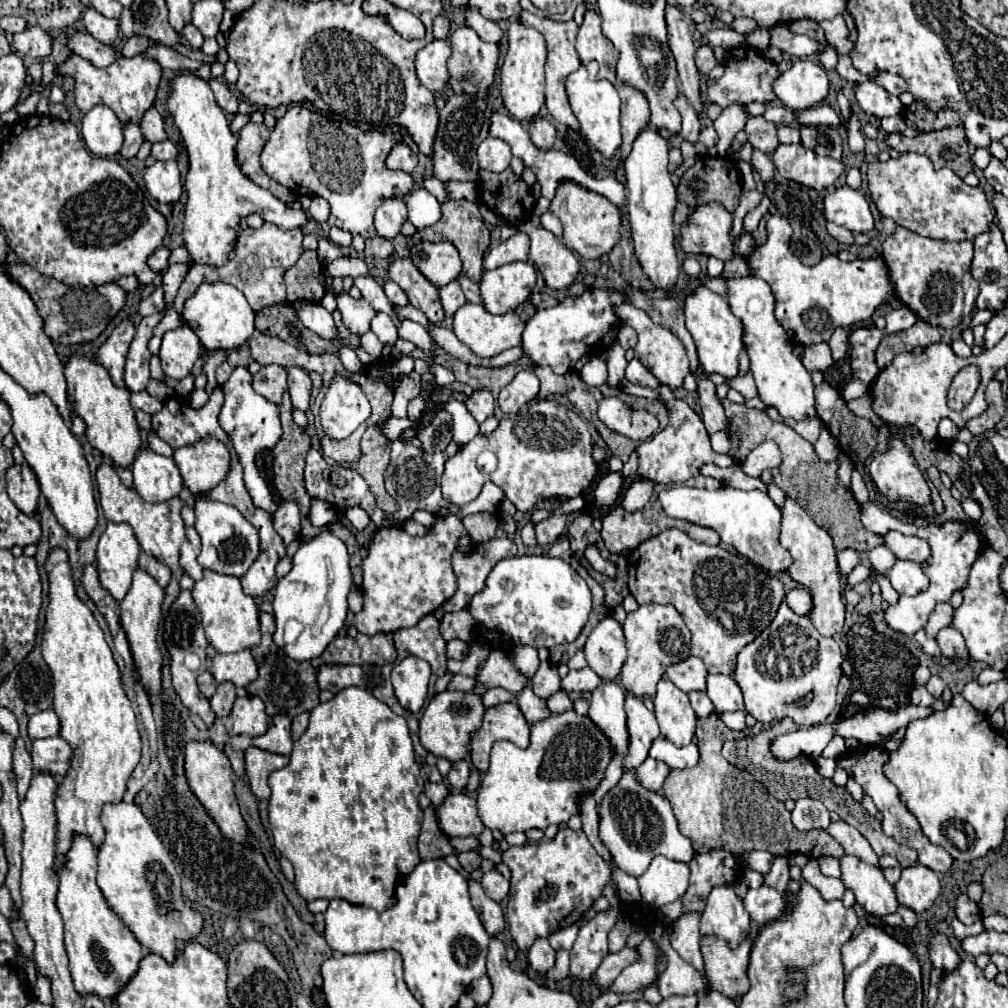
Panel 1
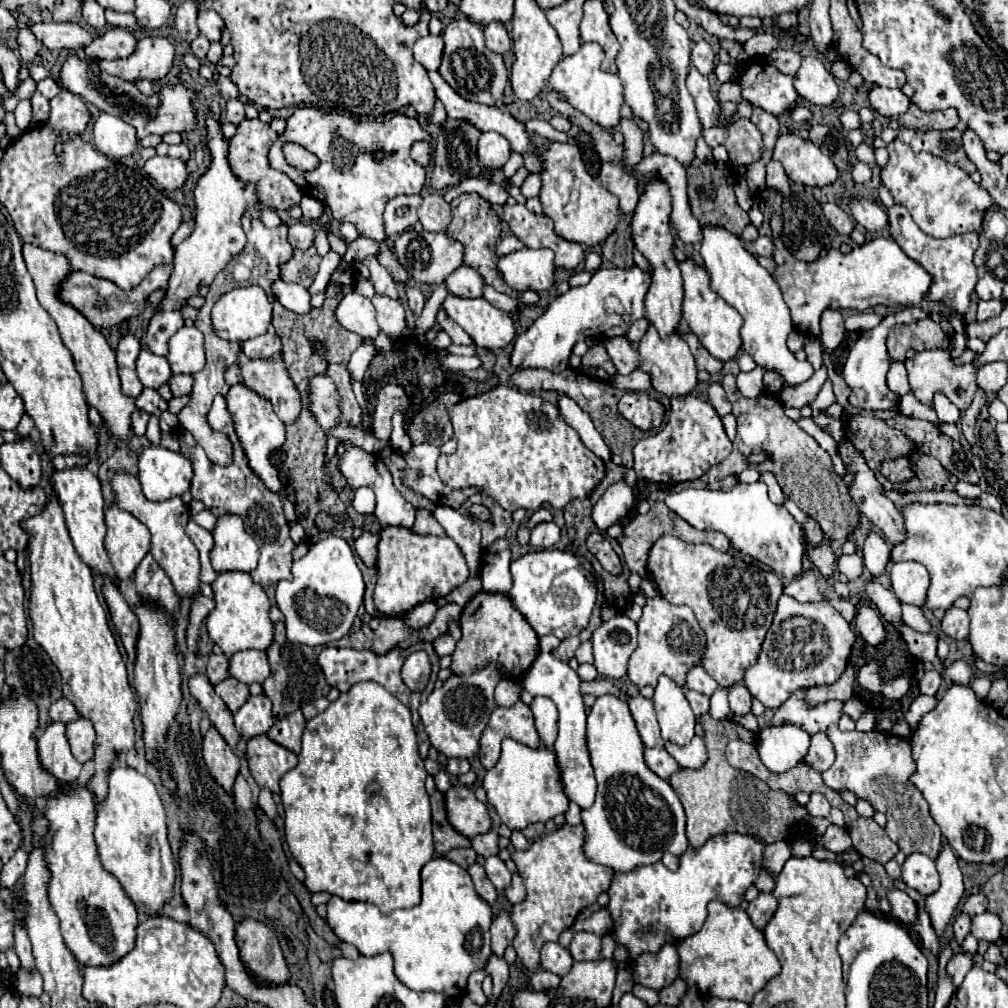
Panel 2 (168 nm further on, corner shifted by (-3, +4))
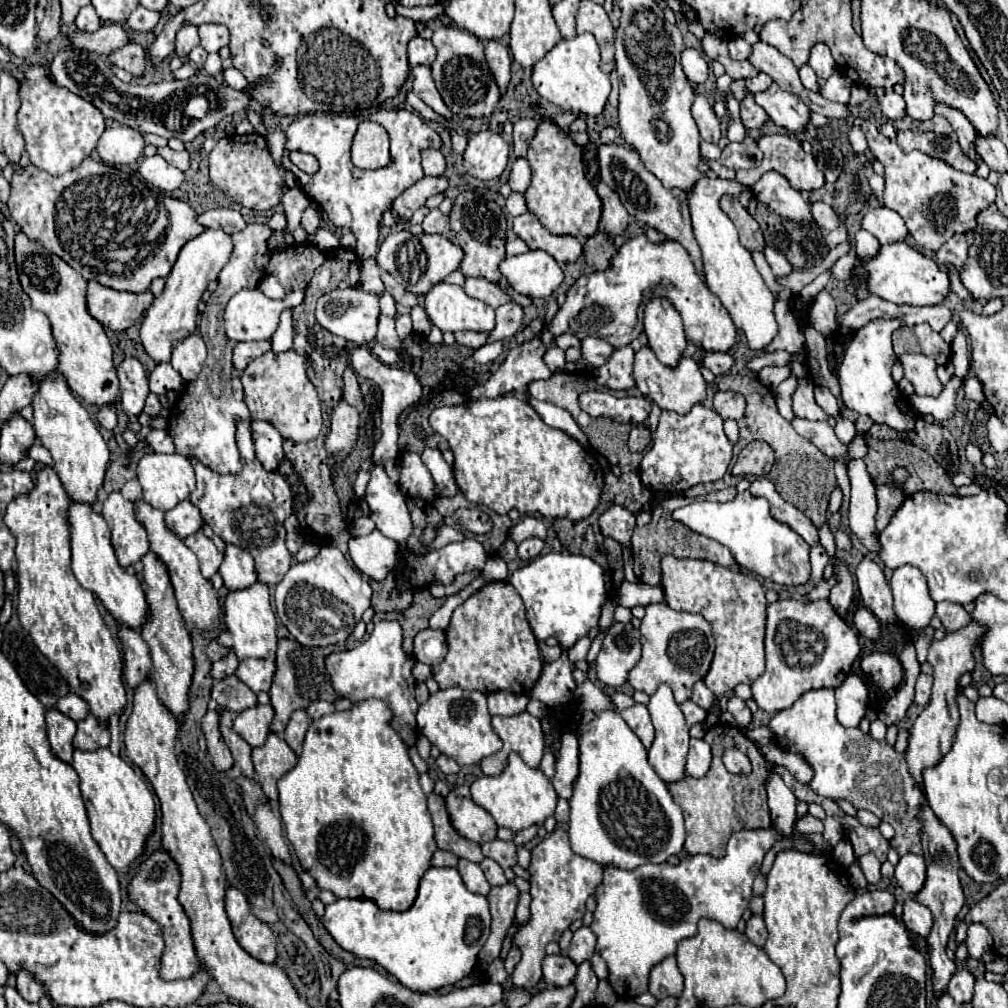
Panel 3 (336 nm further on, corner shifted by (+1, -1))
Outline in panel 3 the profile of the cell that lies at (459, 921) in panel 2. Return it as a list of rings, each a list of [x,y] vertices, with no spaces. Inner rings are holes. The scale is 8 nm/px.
[[[430,867],[420,879],[416,903],[404,913],[382,911],[368,899],[336,899],[332,905],[326,905],[322,923],[342,949],[356,957],[376,961],[414,993],[430,993],[442,987],[452,987],[470,975],[478,953],[490,935],[490,911],[486,897],[468,891],[458,869],[452,867]]]

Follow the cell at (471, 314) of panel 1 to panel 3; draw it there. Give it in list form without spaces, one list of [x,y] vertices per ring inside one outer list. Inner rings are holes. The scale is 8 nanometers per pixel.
[[[434,285],[426,293],[424,309],[432,325],[442,331],[490,333],[496,325],[494,309],[478,299],[468,297],[458,285]]]

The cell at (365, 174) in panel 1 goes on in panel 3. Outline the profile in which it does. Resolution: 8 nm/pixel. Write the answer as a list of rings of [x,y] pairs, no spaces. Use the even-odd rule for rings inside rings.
[[[380,109],[374,113],[374,119],[388,131],[390,149],[392,149],[392,165],[376,171],[362,171],[350,161],[350,145],[356,133],[356,127],[362,121],[361,115],[347,113],[308,113],[296,119],[286,129],[286,151],[282,157],[282,167],[292,171],[298,177],[300,189],[306,193],[310,201],[314,201],[336,227],[348,227],[356,235],[356,255],[362,259],[376,257],[378,253],[378,231],[382,213],[392,207],[394,199],[412,187],[416,181],[424,177],[420,167],[420,151],[428,147],[440,147],[440,135],[418,115],[400,109],[386,111]],[[290,151],[304,151],[318,159],[320,171],[314,175],[302,173],[294,163],[290,163]]]

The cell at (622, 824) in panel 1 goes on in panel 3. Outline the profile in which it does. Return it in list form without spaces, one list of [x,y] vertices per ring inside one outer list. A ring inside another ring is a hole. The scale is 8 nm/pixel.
[[[614,709],[600,711],[590,723],[578,725],[576,733],[580,743],[580,775],[574,783],[568,823],[570,845],[574,853],[602,867],[618,869],[636,869],[644,863],[666,863],[670,855],[678,855],[686,837],[682,809],[672,801],[666,783],[650,767],[644,745],[626,725],[620,713]]]

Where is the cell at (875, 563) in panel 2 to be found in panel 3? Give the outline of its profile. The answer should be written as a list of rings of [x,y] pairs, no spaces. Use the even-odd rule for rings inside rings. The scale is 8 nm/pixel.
[[[856,435],[852,443],[848,445],[850,451],[850,487],[852,487],[852,497],[850,497],[850,529],[852,533],[860,539],[860,543],[866,547],[868,553],[878,555],[880,553],[880,541],[876,533],[876,485],[872,483],[866,465],[864,465],[864,455],[866,455],[866,445],[862,435]]]

